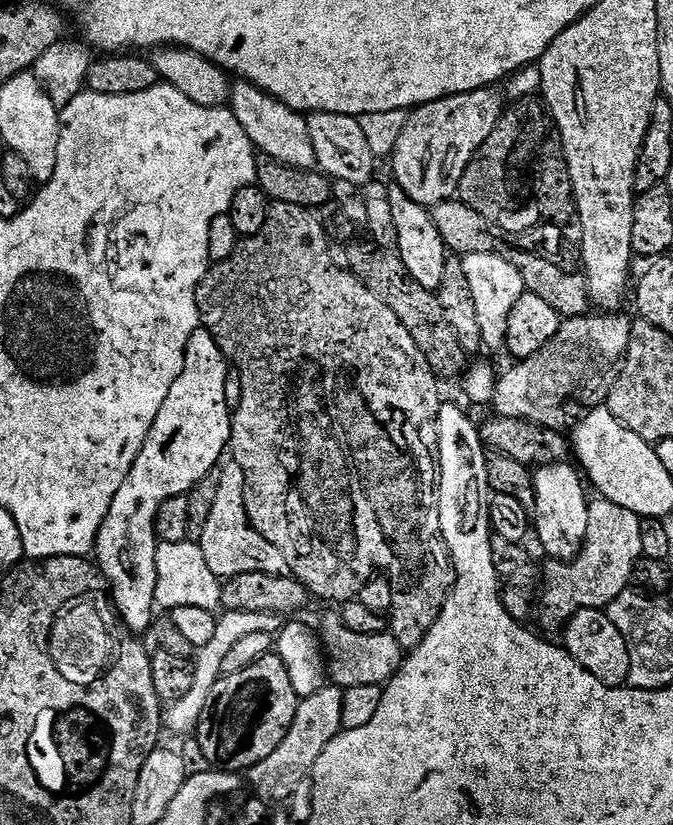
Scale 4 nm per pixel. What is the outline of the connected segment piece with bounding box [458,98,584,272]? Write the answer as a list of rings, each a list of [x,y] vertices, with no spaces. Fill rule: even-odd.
[[[525,98],[513,103],[500,117],[494,134],[476,152],[458,189],[458,199],[470,210],[478,210],[493,229],[517,236],[519,247],[528,252],[554,262],[567,272],[573,271],[581,263],[582,222],[576,209],[576,195],[572,192],[572,179],[568,173],[568,163],[564,157],[564,147],[560,141],[560,131],[548,114],[548,109],[536,98]]]

